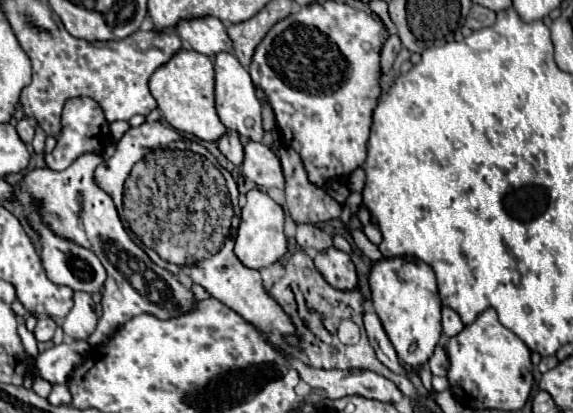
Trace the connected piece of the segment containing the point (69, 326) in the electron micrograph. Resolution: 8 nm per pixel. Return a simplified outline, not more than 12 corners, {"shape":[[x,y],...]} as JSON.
{"shape":[[74,293],[74,307],[62,321],[72,339],[88,339],[98,317],[88,293]]}

